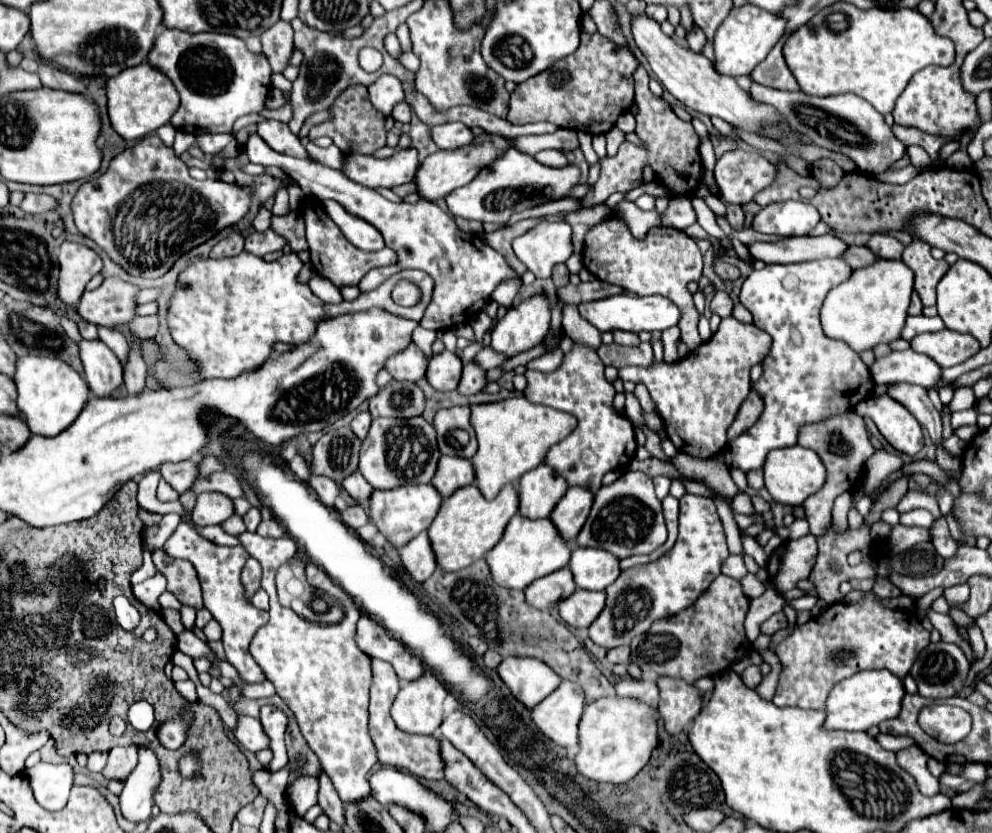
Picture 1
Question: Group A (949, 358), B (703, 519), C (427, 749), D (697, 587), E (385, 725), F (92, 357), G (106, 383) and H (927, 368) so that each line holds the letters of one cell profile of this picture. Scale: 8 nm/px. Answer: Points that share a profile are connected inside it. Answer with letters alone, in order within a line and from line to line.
A
B D
C E
F G
H

